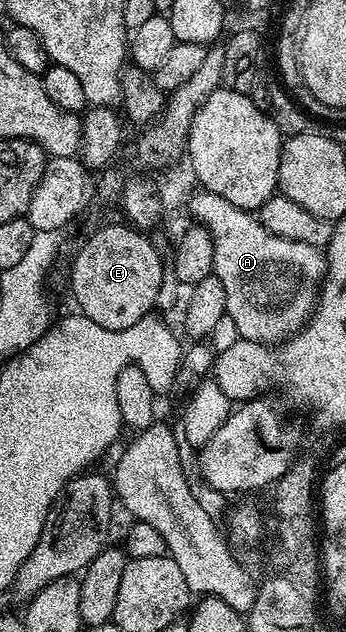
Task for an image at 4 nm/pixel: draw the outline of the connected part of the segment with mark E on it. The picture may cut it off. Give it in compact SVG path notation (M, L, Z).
M127 223L104 225L77 251L72 261L72 297L80 304L77 305L79 312L98 323L98 327L106 327L110 331L129 329L157 308L156 300L164 282L166 261L164 265L159 251L148 237L147 232L134 229Z

